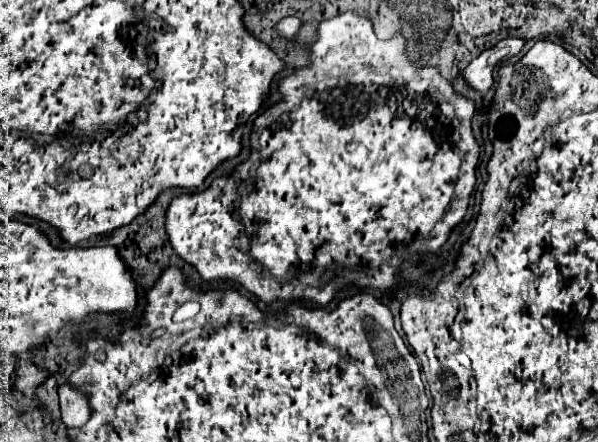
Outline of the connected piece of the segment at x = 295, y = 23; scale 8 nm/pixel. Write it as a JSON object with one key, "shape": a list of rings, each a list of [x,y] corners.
{"shape":[[[285,17],[281,19],[277,25],[275,25],[275,31],[281,39],[287,39],[287,41],[295,41],[299,29],[301,29],[301,19],[299,17]]]}

